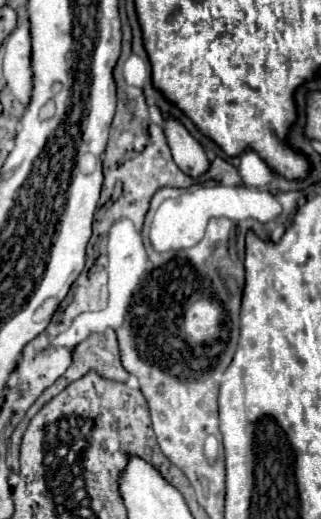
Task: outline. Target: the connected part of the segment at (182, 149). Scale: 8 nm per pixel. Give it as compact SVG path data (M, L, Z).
M165 116L163 118L163 132L165 132L167 144L171 148L171 154L177 162L177 166L185 174L189 174L191 178L197 178L209 168L209 160L205 156L205 150L189 134L189 130L183 126L181 120L177 120L175 116Z

